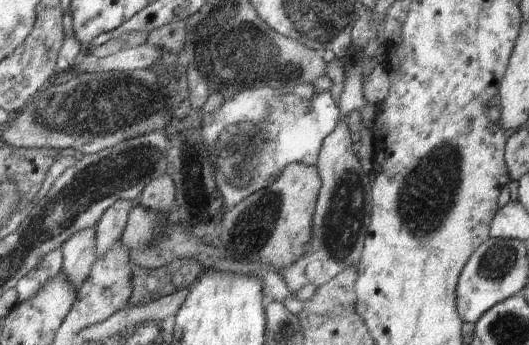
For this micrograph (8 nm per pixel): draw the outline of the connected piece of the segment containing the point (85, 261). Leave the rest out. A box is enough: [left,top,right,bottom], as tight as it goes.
[63,228,97,290]

